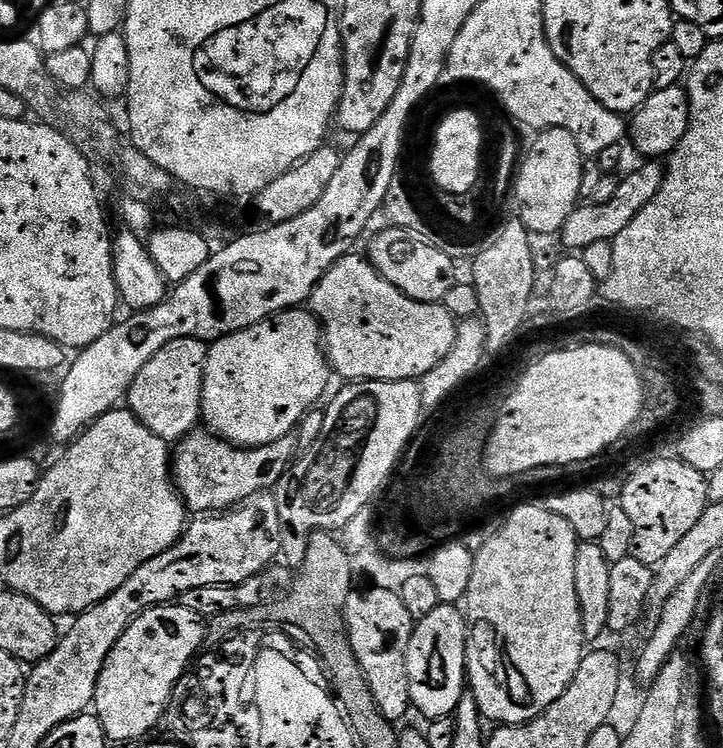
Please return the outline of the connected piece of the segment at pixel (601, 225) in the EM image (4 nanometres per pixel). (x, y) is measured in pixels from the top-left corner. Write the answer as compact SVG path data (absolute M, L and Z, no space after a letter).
M649 159L637 172L630 173L628 177L625 175L621 179L618 190L614 190L614 198L610 198L610 202L581 203L572 211L570 218L566 218L564 229L558 233L558 240L561 240L568 250L583 250L593 242L616 240L618 234L622 234L622 230L626 230L626 226L630 226L630 222L638 218L638 210L642 210L642 206L646 206L646 202L650 202L650 198L658 194L664 181L664 170L665 165L659 159Z

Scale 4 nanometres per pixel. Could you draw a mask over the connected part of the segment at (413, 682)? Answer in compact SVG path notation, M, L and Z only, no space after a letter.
M439 604L426 614L426 618L415 621L406 654L406 670L410 678L412 708L420 711L425 721L455 713L458 702L466 694L468 670L468 621L457 605Z

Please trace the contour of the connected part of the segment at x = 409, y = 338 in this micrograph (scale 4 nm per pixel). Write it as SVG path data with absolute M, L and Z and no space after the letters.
M349 254L338 258L338 262L334 262L334 266L330 266L330 270L326 270L326 274L322 278L322 282L318 282L318 286L314 286L310 297L310 311L313 316L320 322L322 329L322 344L326 349L328 362L333 373L336 372L348 382L358 380L415 380L419 381L430 370L434 370L434 366L438 366L438 362L442 362L442 358L446 358L446 354L450 354L451 347L454 346L456 327L458 321L444 308L443 303L439 304L423 304L414 298L410 298L406 294L402 294L402 290L398 290L398 286L394 286L390 282L386 282L386 278L380 276L380 271L373 266L371 260L363 255Z

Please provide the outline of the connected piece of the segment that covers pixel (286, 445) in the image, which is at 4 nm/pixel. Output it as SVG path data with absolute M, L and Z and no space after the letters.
M197 430L175 445L170 467L180 499L191 511L193 508L196 514L219 514L243 504L261 489L275 489L297 456L295 435L283 436L261 448L242 448L207 430Z

